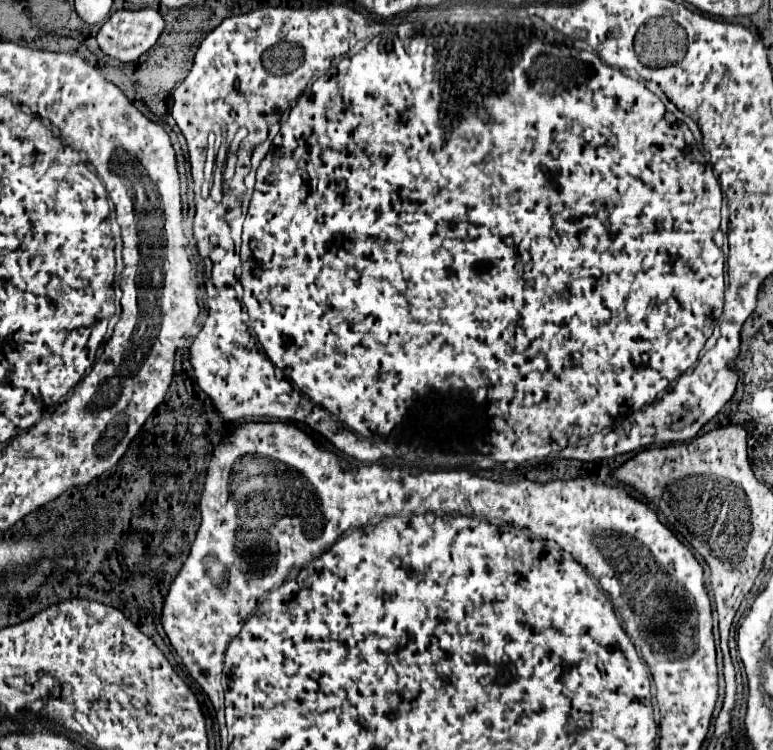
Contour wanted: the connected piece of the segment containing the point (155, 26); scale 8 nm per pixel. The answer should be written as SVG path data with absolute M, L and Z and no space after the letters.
M140 8L140 10L118 10L114 12L106 22L104 26L100 28L96 40L98 40L98 46L100 50L110 56L110 58L116 58L120 62L134 62L138 60L146 50L150 50L160 32L164 30L164 18L160 16L158 10L152 10L152 8Z

